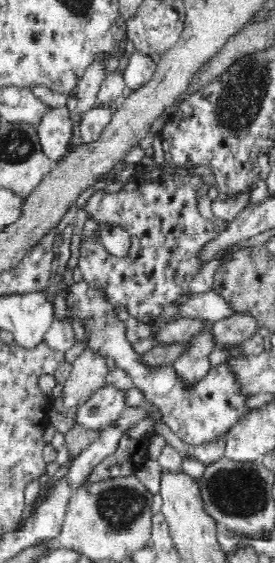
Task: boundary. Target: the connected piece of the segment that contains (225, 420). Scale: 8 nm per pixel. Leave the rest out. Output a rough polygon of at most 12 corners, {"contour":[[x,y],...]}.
{"contour":[[50,274],[54,320],[132,377],[184,442],[217,441],[251,410],[226,367],[184,390],[172,365],[133,350],[120,308]]}

